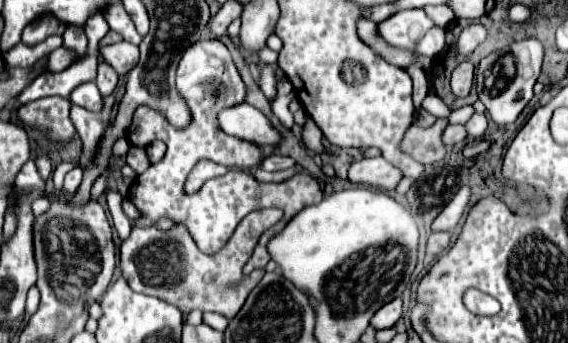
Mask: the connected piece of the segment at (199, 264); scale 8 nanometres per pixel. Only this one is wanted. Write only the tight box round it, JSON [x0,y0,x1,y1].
[120,208,284,320]

